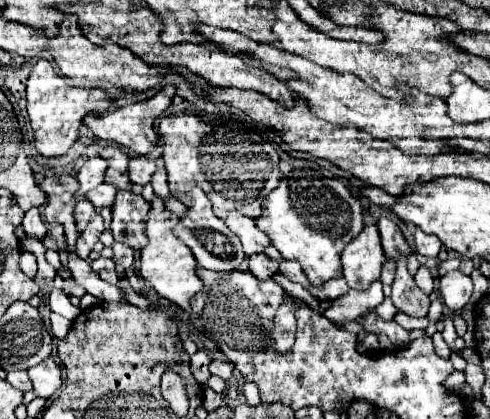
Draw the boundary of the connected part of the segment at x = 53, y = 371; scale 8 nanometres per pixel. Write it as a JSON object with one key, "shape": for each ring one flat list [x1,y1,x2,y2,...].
{"shape":[[46,358,38,366,30,368,28,376,34,384,34,390,42,398,54,396,54,392,62,386,62,372,60,372,60,366,54,362,54,358]]}

